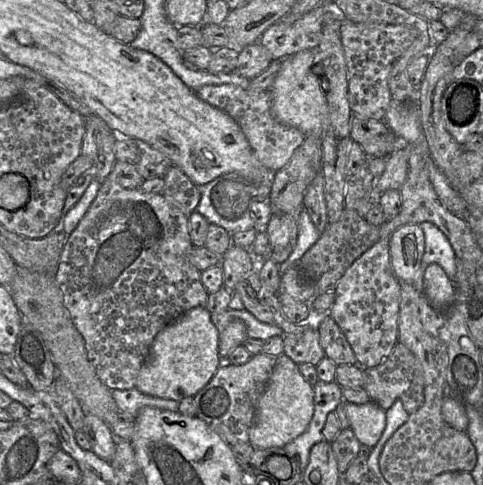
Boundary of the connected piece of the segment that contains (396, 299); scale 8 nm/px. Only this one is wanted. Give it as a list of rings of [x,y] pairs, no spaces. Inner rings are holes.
[[[389,237],[380,239],[346,269],[334,294],[328,314],[349,342],[357,365],[362,368],[379,365],[398,342],[401,281],[392,270]]]

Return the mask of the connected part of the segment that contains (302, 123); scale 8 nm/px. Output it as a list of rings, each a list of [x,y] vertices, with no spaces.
[[[302,50],[282,59],[280,71],[270,90],[272,114],[277,121],[300,130],[306,136],[321,137],[328,114],[321,78],[313,72],[315,50]]]

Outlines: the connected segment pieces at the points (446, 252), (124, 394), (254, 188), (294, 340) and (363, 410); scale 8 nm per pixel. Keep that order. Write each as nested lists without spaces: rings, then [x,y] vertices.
[[[433,223],[419,224],[425,236],[425,252],[419,270],[413,279],[413,285],[424,293],[424,273],[430,264],[440,265],[448,277],[454,280],[456,275],[456,254],[447,236]]]
[[[136,388],[111,390],[119,411],[136,417],[143,407],[155,407],[162,410],[179,411],[179,401],[144,394]]]
[[[232,172],[221,175],[198,188],[201,197],[196,212],[204,216],[210,224],[220,226],[230,234],[252,228],[264,230],[270,221],[271,180],[269,183],[253,183],[242,175]]]
[[[308,328],[300,333],[283,335],[284,354],[296,364],[318,365],[325,357],[320,345],[318,328]]]
[[[373,401],[365,404],[345,402],[344,408],[350,429],[352,429],[360,444],[372,449],[385,429],[385,410]]]

